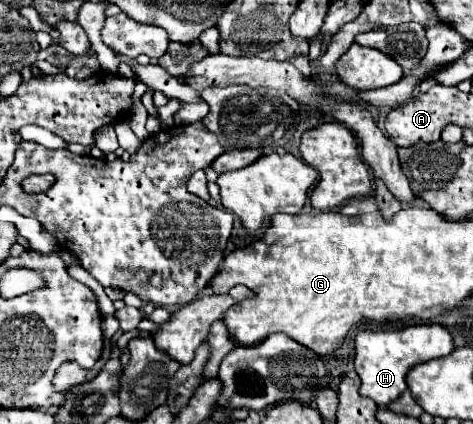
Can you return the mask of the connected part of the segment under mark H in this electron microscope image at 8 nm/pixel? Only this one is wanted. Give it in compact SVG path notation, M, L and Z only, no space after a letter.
M414 325L400 331L360 331L356 335L356 373L362 381L360 395L370 397L376 405L386 407L406 391L406 375L412 367L450 355L456 349L452 335L442 325Z

